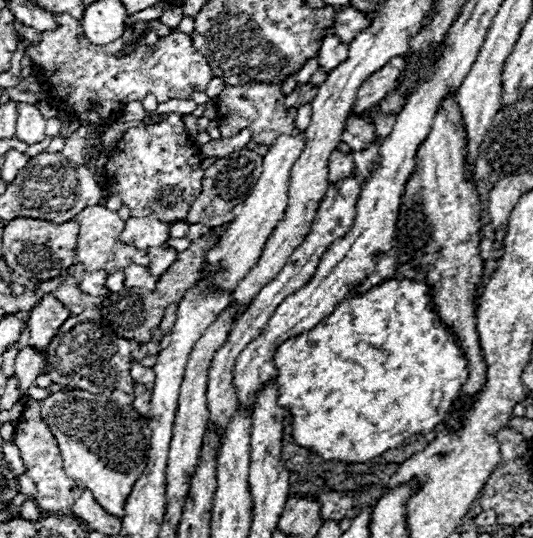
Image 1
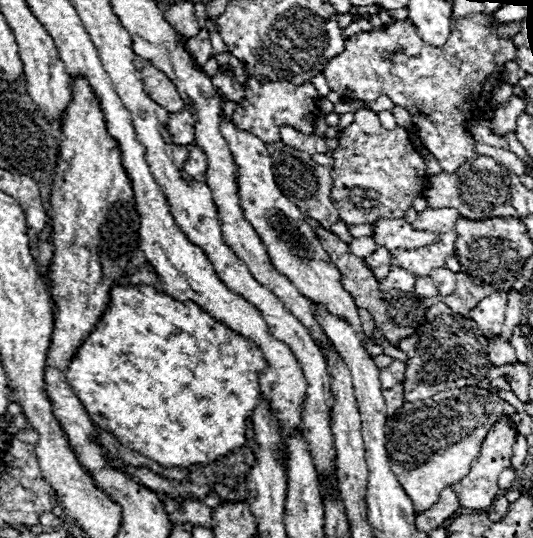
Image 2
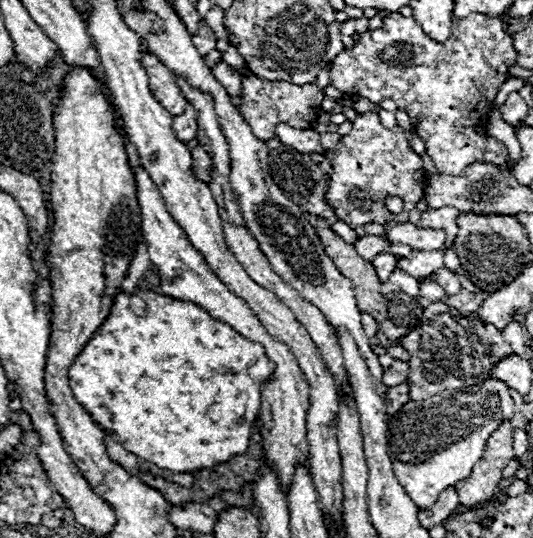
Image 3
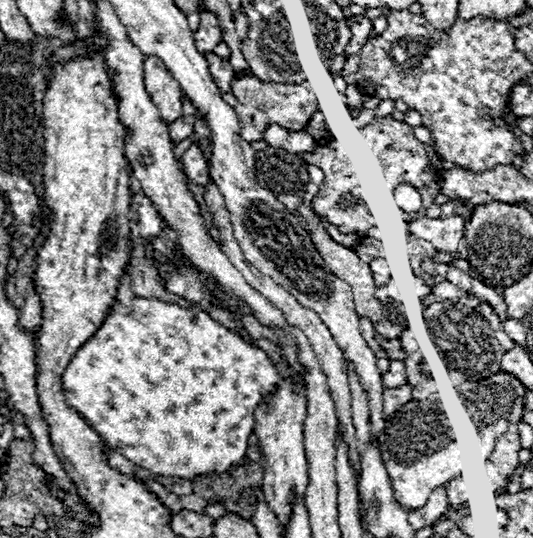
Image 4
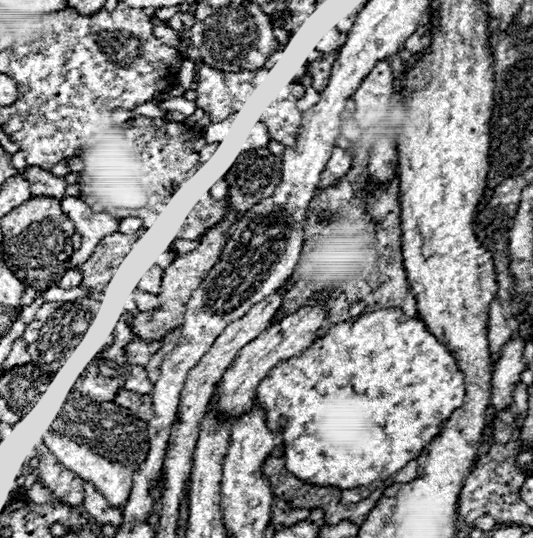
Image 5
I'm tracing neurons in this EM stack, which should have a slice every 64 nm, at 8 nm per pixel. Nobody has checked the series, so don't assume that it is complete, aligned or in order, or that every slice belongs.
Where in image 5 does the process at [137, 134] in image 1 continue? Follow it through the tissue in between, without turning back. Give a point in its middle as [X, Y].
[163, 156]

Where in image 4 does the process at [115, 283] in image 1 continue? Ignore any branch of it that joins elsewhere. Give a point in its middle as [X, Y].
[446, 291]

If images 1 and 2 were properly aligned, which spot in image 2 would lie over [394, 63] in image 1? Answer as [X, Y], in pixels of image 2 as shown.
[138, 63]

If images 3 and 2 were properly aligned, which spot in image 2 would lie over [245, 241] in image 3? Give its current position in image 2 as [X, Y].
[245, 241]

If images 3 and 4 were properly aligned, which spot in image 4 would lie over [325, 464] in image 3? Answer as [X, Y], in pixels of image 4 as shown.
[317, 467]

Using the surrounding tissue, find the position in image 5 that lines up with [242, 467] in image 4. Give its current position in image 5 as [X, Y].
[294, 472]

